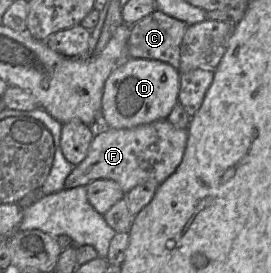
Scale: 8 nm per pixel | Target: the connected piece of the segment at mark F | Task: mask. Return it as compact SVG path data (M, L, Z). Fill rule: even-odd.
M168 119L157 120L133 128L97 128L87 156L67 176L64 189L99 180L110 179L117 182L128 193L134 187L146 182L163 183L179 166L186 148L188 131L177 128Z

